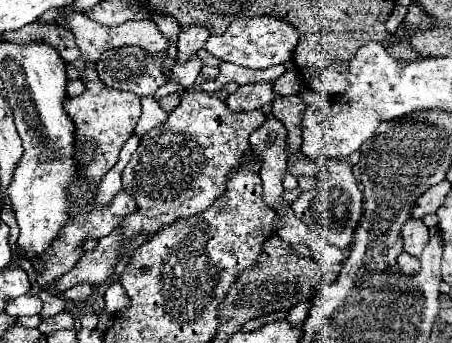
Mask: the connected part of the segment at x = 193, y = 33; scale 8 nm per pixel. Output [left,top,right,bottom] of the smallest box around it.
[177,26,211,62]

